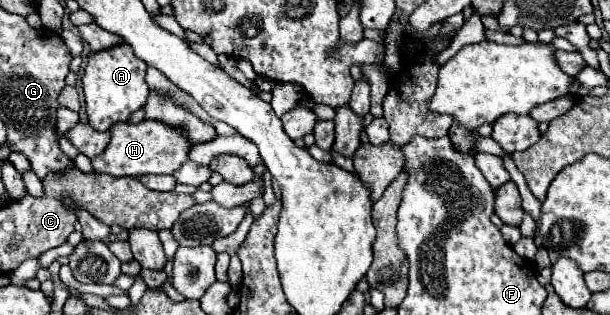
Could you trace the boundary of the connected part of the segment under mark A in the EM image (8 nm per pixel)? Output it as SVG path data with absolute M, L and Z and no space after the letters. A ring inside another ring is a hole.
M122 42L114 48L106 48L102 52L92 52L88 56L88 64L84 68L82 88L86 98L86 112L90 124L104 132L116 122L126 122L132 112L140 110L148 98L148 84L144 80L146 76L146 62L138 60L134 56L130 44Z

